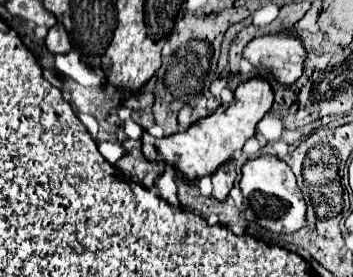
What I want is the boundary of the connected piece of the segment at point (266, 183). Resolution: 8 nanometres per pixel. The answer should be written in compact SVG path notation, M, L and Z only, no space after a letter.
M258 156L242 166L240 190L244 196L244 216L250 224L276 234L298 232L306 224L306 202L290 166L274 156Z

